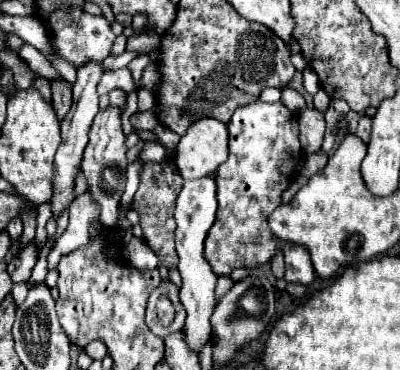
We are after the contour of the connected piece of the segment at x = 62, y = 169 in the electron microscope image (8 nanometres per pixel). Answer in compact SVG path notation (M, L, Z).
M85 63L77 69L77 83L73 85L73 105L71 105L71 111L67 113L67 117L61 121L63 143L55 155L55 187L53 187L53 197L49 199L53 219L59 219L61 213L65 209L69 209L71 201L75 199L75 191L73 191L75 177L77 177L77 171L81 169L81 159L83 159L83 149L87 145L87 133L91 127L91 119L99 111L99 95L95 91L95 87L97 87L101 75L103 75L103 71L101 71L99 63Z

